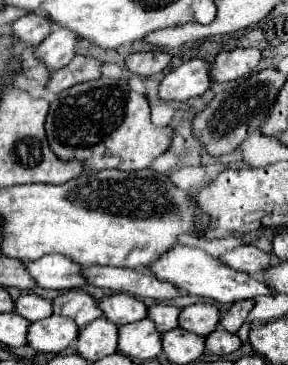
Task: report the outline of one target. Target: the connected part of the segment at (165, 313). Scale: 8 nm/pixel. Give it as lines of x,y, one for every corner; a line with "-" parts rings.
156,303
156,305
148,307
148,319
154,321
154,325
160,333
166,333
178,325
178,313
180,313
180,309
172,307
172,305

